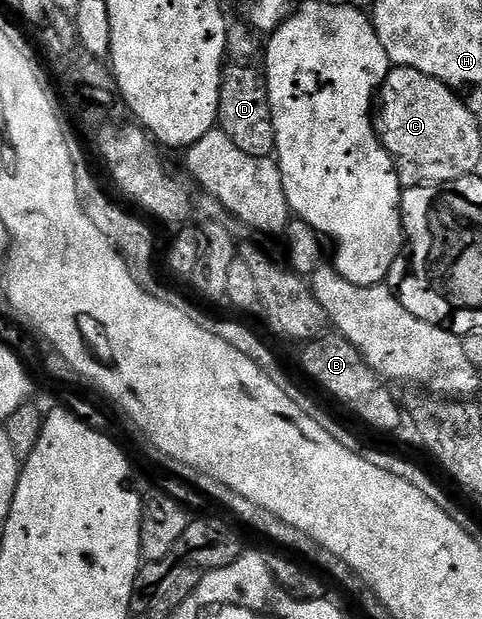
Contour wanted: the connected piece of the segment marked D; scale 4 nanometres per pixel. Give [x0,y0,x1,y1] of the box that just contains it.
[217,64,277,157]

